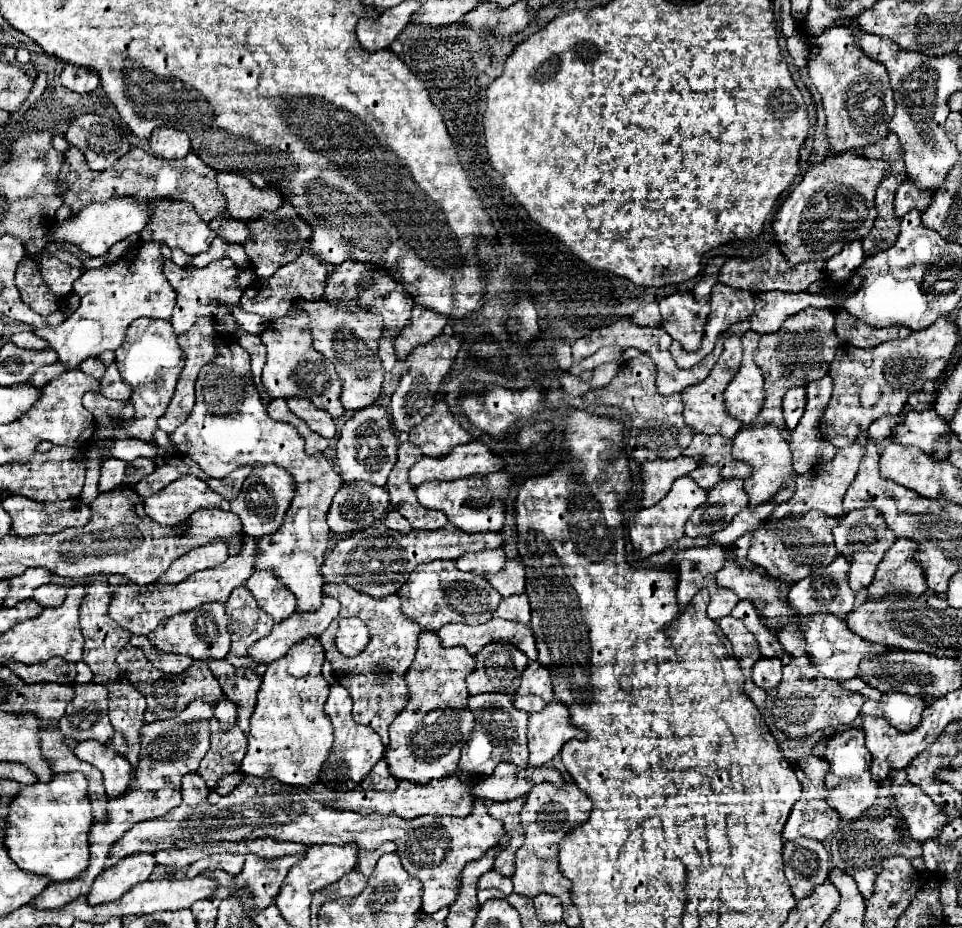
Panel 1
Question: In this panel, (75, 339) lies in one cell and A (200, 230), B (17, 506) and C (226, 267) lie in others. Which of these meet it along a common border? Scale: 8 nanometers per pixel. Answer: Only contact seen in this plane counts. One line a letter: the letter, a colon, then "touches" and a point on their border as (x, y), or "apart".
A: touches (153, 240)
B: apart
C: touches (170, 286)

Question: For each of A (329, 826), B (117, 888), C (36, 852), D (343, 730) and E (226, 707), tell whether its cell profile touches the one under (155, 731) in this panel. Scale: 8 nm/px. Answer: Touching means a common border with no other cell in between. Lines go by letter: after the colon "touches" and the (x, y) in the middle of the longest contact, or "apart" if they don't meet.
A: touches (140, 822)
B: touches (95, 878)
C: touches (86, 867)
D: apart
E: touches (213, 708)

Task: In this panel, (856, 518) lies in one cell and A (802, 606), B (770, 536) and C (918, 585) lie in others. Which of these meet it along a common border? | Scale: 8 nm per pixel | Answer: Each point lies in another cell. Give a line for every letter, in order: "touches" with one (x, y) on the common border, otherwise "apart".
A: touches (848, 571)
B: touches (832, 536)
C: touches (879, 562)

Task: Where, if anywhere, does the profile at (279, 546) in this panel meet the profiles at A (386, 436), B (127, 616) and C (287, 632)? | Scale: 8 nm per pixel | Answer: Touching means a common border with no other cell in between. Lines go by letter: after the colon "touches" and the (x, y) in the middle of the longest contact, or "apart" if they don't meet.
A: touches (339, 474)
B: touches (258, 555)
C: touches (314, 609)

